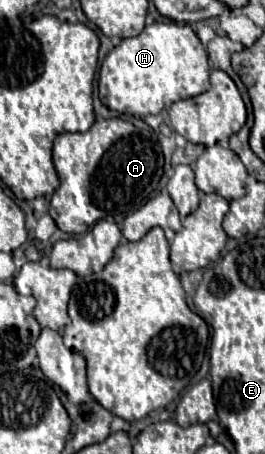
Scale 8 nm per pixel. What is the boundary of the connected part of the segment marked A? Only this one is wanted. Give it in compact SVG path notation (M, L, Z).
M122 118L96 120L88 132L60 134L54 140L54 166L60 185L50 200L50 216L68 234L82 234L112 214L138 210L162 176L162 150L152 130L140 130Z

